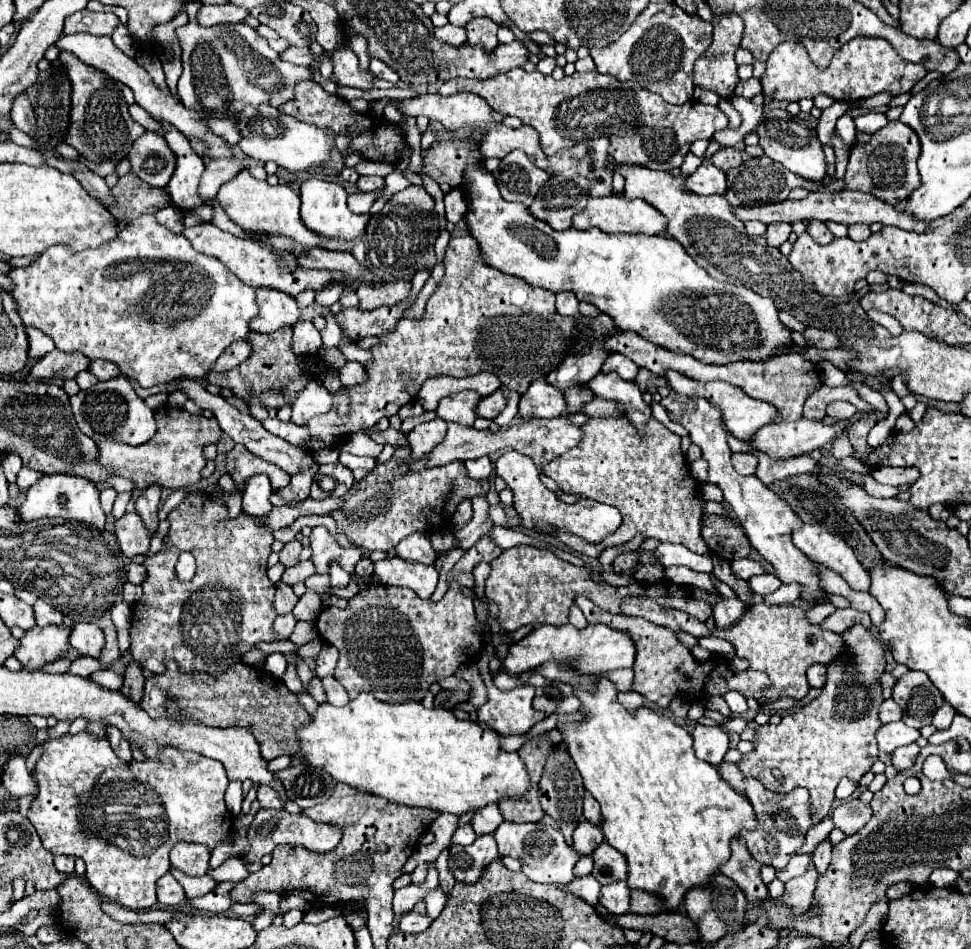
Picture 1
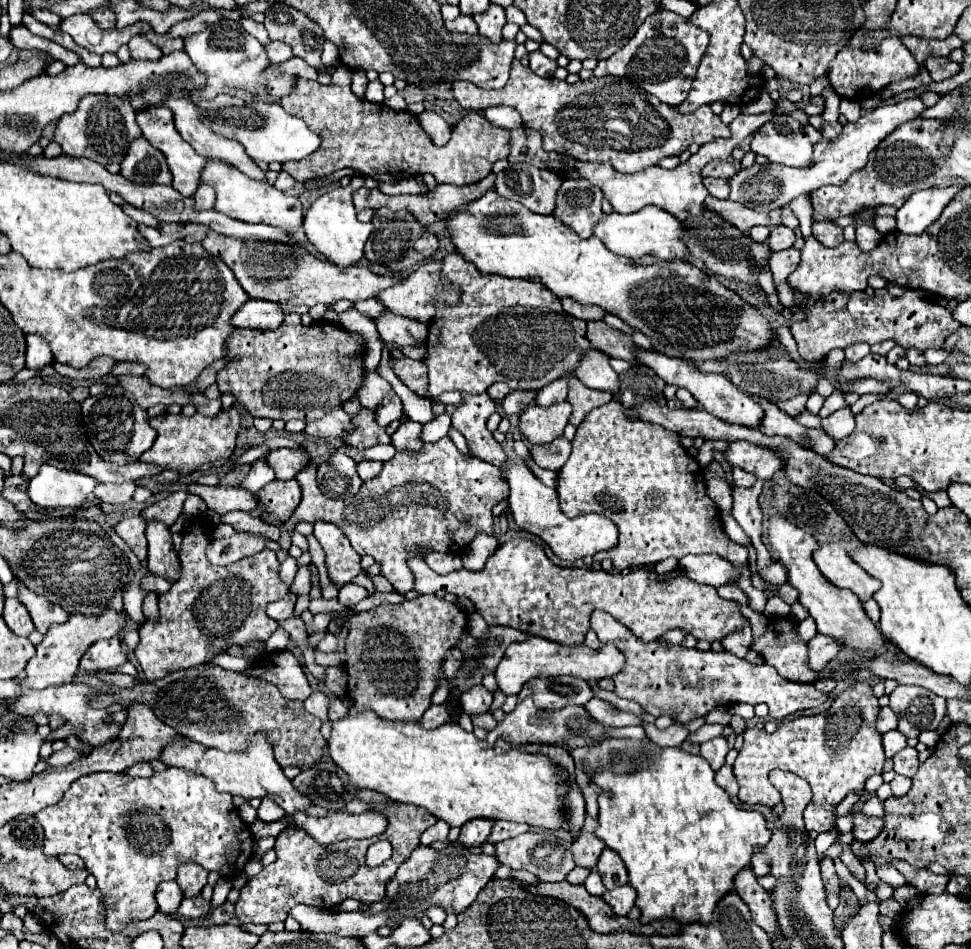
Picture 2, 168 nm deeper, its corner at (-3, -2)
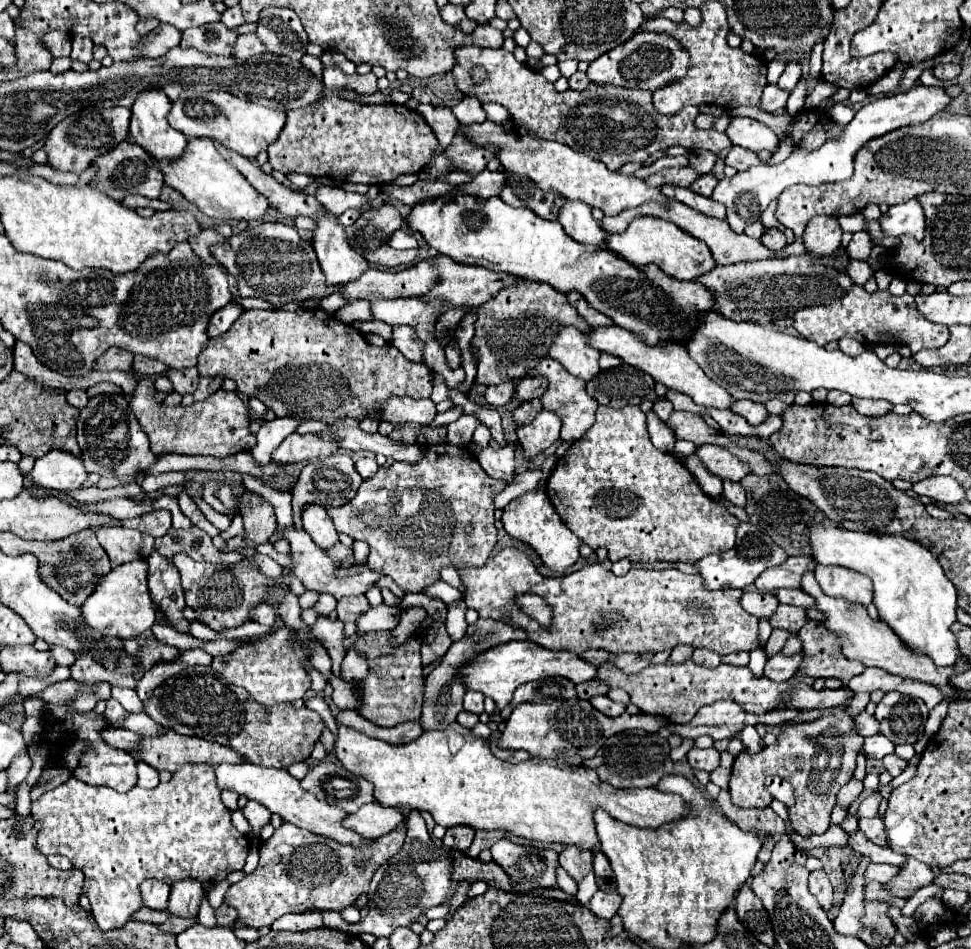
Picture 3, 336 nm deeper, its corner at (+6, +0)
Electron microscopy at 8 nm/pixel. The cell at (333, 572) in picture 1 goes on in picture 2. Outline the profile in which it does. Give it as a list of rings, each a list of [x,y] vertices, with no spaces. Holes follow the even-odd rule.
[[[352,582],[340,586],[340,592],[338,592],[338,602],[344,606],[344,608],[354,608],[360,600],[368,598],[368,590],[364,590],[362,586],[356,586]]]

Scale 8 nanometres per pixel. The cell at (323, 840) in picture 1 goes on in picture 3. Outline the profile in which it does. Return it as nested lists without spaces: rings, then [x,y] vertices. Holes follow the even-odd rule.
[[[371,802],[361,806],[357,812],[347,814],[343,818],[343,826],[355,830],[363,838],[379,838],[389,830],[403,824],[405,818],[401,816],[401,808],[385,808],[379,802]]]

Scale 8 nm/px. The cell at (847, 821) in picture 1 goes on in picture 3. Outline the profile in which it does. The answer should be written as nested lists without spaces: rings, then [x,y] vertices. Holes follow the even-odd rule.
[[[861,818],[859,820],[859,830],[877,846],[887,846],[887,836],[885,836],[885,826],[883,820],[877,818]]]

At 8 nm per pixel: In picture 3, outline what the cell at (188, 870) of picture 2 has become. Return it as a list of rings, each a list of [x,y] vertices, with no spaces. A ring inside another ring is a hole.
[[[183,878],[171,886],[167,910],[175,916],[197,916],[203,896],[201,882],[195,882],[195,878]]]

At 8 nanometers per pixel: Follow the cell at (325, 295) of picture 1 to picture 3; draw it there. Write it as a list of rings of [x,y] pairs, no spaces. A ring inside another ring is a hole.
[[[353,300],[353,302],[347,302],[343,308],[339,308],[335,316],[341,322],[351,324],[355,320],[369,320],[367,314],[369,314],[369,302],[367,300]]]

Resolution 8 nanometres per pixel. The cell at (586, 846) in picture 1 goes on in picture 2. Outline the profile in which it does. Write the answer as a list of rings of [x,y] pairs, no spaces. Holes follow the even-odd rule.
[[[580,832],[572,842],[572,854],[574,854],[576,866],[588,868],[588,870],[596,868],[596,862],[602,850],[604,850],[604,842],[590,832]]]

